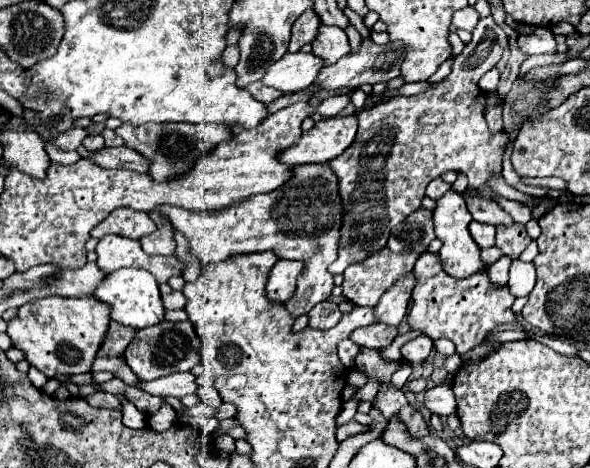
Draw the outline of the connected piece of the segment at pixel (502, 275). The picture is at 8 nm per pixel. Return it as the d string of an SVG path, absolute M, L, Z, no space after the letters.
M500 258L492 266L488 266L490 282L494 286L506 286L508 284L508 270L510 270L510 262L506 262L506 258Z

